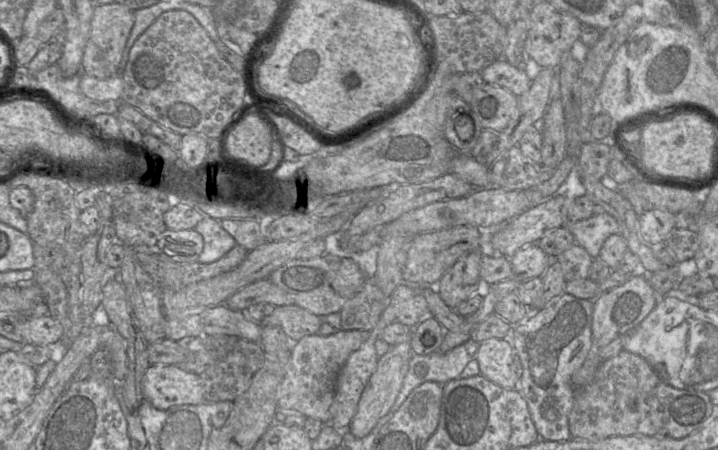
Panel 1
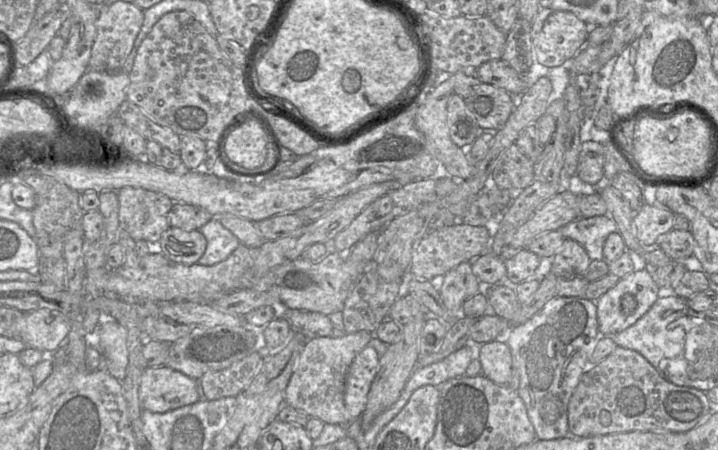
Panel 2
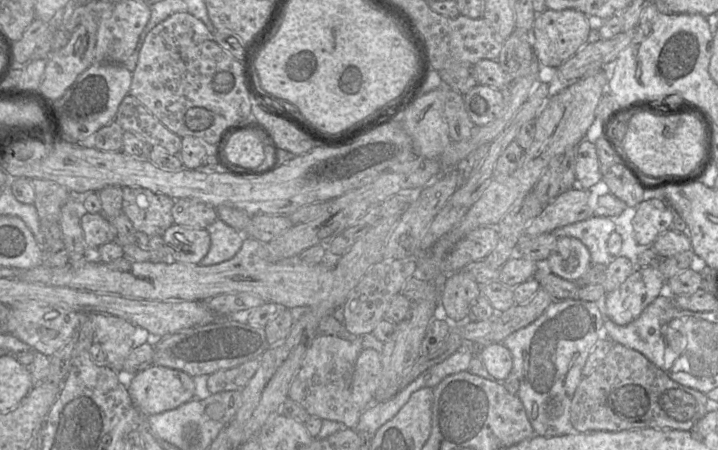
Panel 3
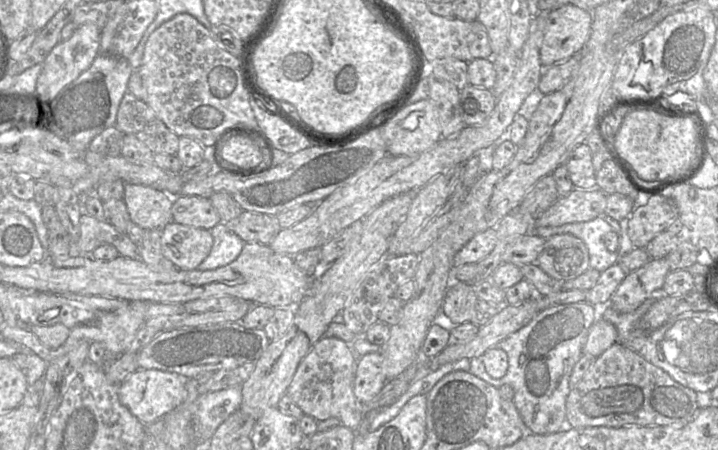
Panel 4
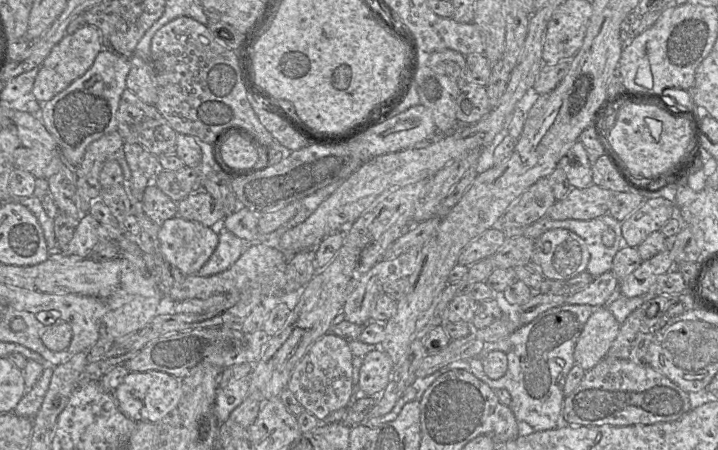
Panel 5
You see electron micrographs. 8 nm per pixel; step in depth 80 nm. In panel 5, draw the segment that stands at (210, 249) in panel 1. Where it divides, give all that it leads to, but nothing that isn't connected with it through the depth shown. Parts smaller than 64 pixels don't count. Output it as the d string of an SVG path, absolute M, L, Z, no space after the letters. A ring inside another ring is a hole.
M222 224L217 226L217 233L219 235L218 245L208 261L198 271L199 276L207 277L227 270L239 259L247 248L247 244L252 244L238 237Z

